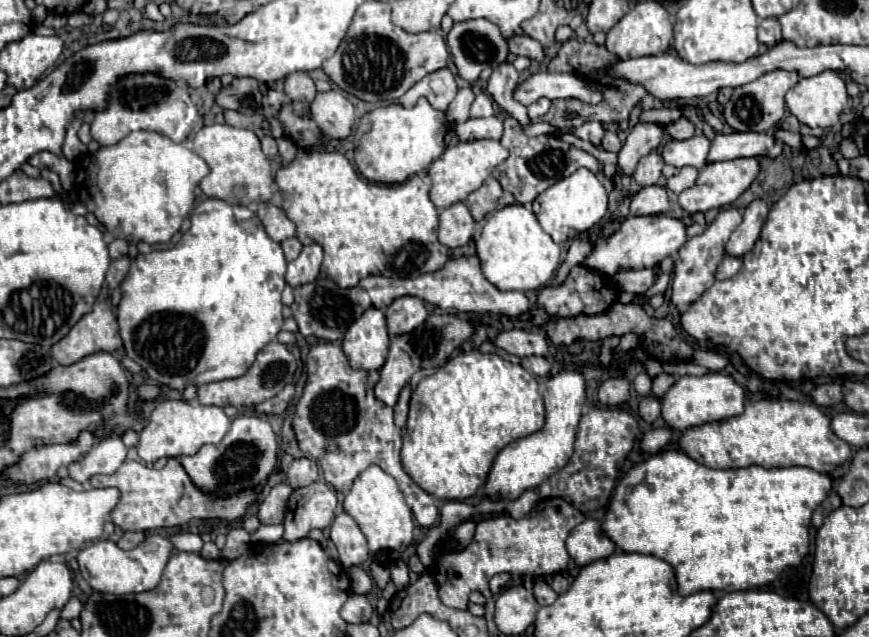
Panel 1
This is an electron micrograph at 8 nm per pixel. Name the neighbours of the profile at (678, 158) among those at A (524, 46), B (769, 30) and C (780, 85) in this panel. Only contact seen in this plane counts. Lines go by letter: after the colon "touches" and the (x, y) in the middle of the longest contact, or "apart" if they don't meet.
A: apart
B: apart
C: apart

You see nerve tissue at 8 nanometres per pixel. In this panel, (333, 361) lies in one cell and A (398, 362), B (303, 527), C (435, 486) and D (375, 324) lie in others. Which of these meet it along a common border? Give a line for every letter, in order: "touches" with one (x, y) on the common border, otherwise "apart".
A: touches (375, 394)
B: touches (330, 484)
C: touches (409, 475)
D: touches (350, 363)

